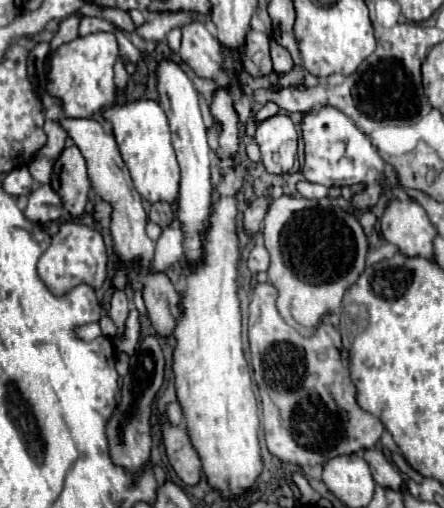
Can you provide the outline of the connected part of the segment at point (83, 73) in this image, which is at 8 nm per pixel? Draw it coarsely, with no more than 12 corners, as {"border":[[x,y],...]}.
{"border":[[113,32],[77,36],[49,62],[65,118],[115,102]]}

